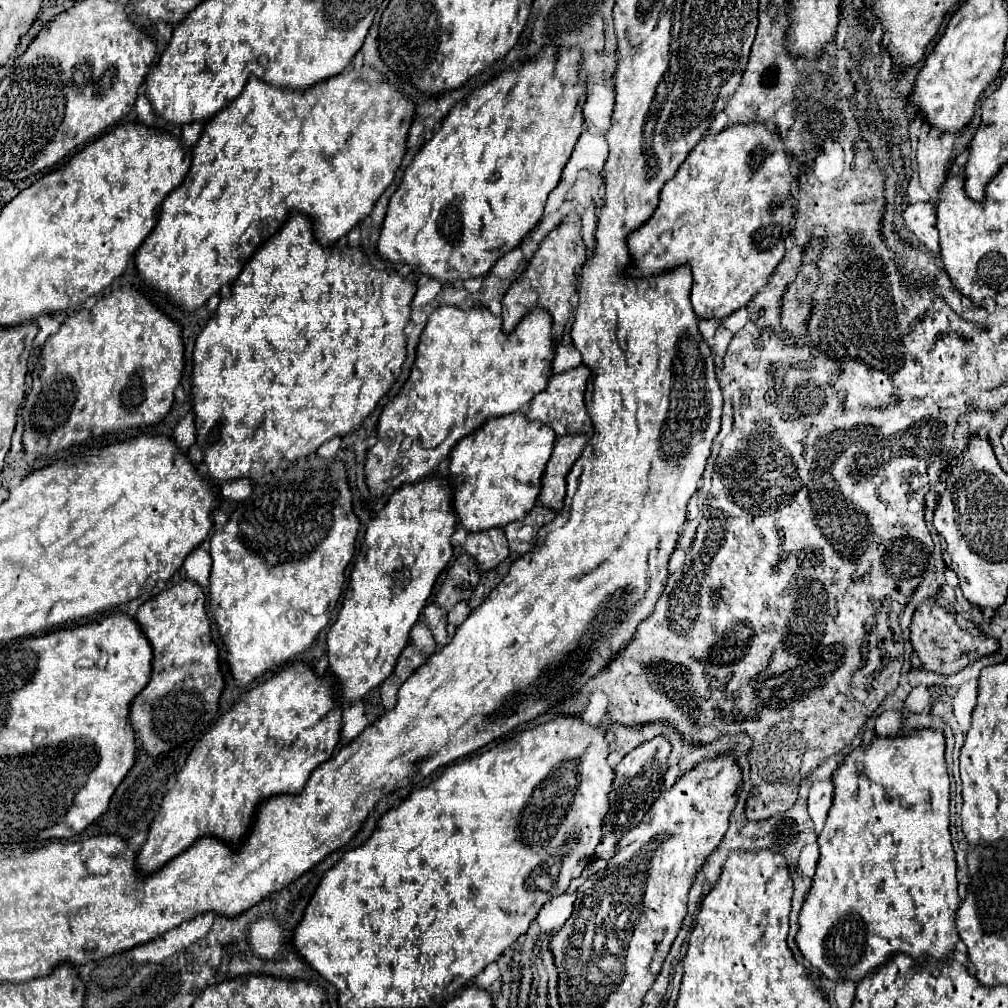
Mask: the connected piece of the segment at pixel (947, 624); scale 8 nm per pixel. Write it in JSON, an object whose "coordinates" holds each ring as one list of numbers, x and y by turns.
{"coordinates":[[935,598,927,600,917,608,911,622,911,644,921,660,921,666,925,666,929,672,945,676,953,676,961,672,965,666,977,662,981,656,989,656,999,650,995,638,981,634,973,622,949,614]]}

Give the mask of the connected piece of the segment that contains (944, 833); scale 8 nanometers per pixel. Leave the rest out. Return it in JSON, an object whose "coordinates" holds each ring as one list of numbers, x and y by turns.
{"coordinates":[[919,730,911,736,897,736,897,738,879,738,877,736,871,742,869,750,863,750,863,748,853,750,835,772,833,806,825,820,823,832,819,834,819,840,817,840,821,856,817,862,817,872,813,876,813,886,799,914,799,932,795,936,803,958,809,960,813,968,817,968,823,976,827,976,833,982,851,980,857,984,859,980,863,980,865,976,881,968,893,954,899,954,899,952,909,954,913,958,928,956,941,960,951,950,955,950,955,944,959,942,955,920,957,920,957,908,961,906,961,900,957,896,955,852,953,852,951,836,949,836,949,776,947,776,943,754,945,754,945,738,941,732,935,732,935,730]]}

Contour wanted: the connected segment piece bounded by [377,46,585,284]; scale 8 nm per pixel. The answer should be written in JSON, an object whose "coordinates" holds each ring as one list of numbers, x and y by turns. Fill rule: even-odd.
{"coordinates":[[545,46,543,52,539,52,537,58,531,58,529,64,523,64,519,70,503,72,491,84,487,84,483,88,477,88,463,102,457,102,451,108,451,112,447,114,447,118,443,120,439,132,435,132,435,136,421,146,421,150,413,158,413,164,405,170,403,182,399,184,397,192,391,196,389,208,387,208,387,216,385,216,385,222,381,226,381,234,379,234,379,242,377,242,379,256,385,258,391,266,405,264,415,274,435,278,441,284,459,284,459,282,465,282,471,276,489,274,489,270,495,266,495,262,501,256,505,256,507,252,517,248,521,238,531,228,535,228,539,224,539,220,543,216,545,200,547,200,549,192,559,184,563,166,567,164,567,160,569,160,569,156,573,152,573,146,575,146,577,138,583,132,583,128,581,128,581,124,583,124,581,110,583,110,583,104,585,104,585,84,583,84,583,80,579,80,579,60,581,60,581,52,577,48,555,50,553,46]]}

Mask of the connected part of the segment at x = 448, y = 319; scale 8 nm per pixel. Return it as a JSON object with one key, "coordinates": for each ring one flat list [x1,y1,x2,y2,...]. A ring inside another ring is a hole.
{"coordinates":[[439,306,431,316,421,334,417,346,417,360,413,364,411,376,403,390,385,406,379,416,377,444,369,450,365,460,365,482,373,498,389,496,399,484,409,480,423,480,433,474,437,464,449,456,451,448,465,436,479,430,491,416,507,416,523,410,535,394,545,390,551,376,553,352,553,332,551,316,543,310,533,310,525,320,519,322,513,334,503,334,501,318,495,318,489,310,461,310,457,306]]}

